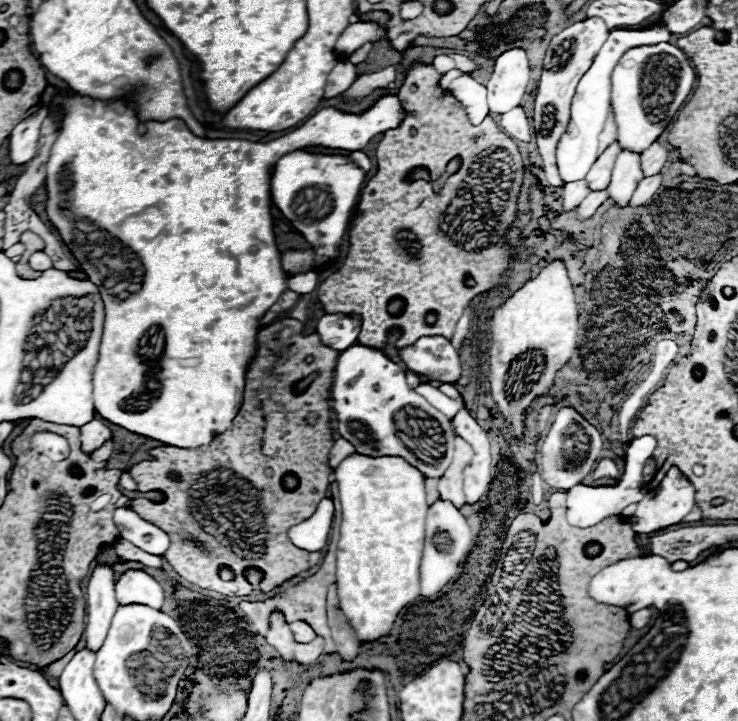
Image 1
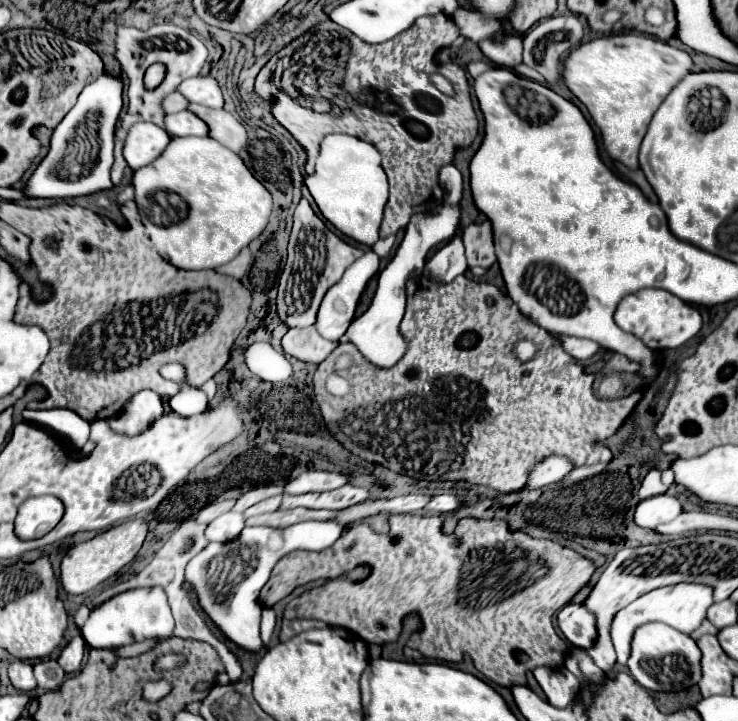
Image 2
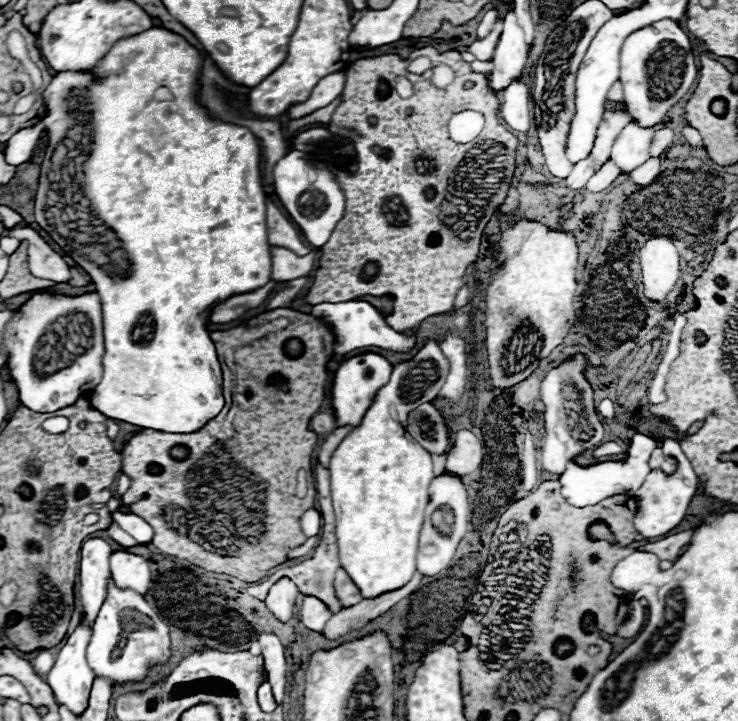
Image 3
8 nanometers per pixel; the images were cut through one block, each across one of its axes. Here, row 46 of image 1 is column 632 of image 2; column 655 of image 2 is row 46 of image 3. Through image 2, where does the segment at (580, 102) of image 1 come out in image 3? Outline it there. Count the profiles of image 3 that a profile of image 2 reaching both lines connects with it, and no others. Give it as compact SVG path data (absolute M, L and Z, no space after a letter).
M628 10L620 16L612 16L612 20L608 20L608 24L604 24L604 28L600 28L600 32L594 36L582 64L576 76L576 114L570 122L570 132L568 132L568 140L566 140L566 156L572 164L588 158L588 154L592 152L594 140L596 140L596 130L602 122L602 114L604 114L604 102L608 96L608 90L612 88L612 84L618 80L620 74L620 48L622 42L636 32L636 10Z

